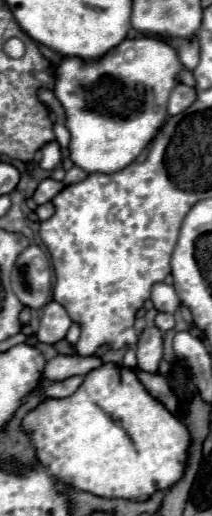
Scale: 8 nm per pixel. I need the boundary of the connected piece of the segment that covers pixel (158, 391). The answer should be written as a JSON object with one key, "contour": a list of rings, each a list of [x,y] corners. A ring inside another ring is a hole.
{"contour":[[[135,369],[135,375],[143,383],[143,387],[147,389],[149,395],[153,395],[159,403],[163,403],[167,411],[177,415],[177,397],[167,387],[167,379],[163,375],[159,375],[159,373],[157,375],[149,375],[149,373],[141,371],[141,369]]]}

